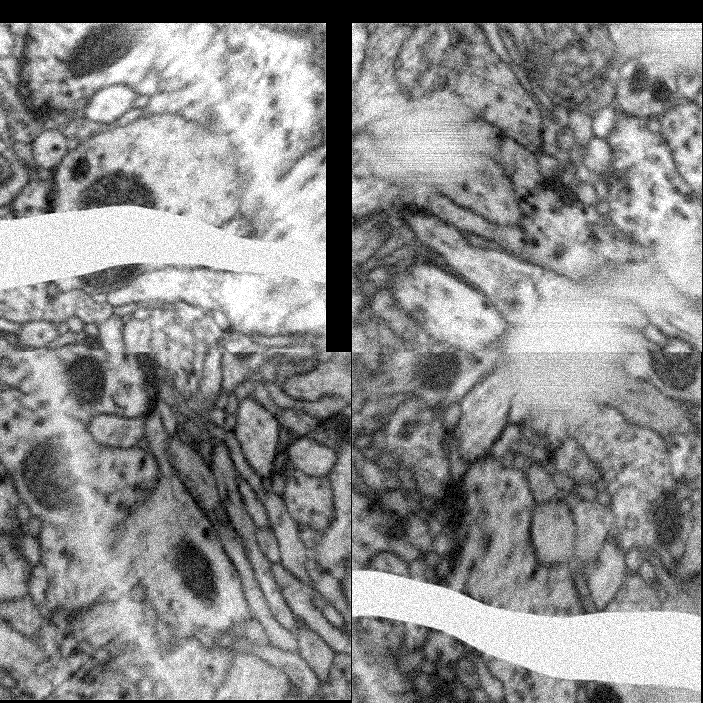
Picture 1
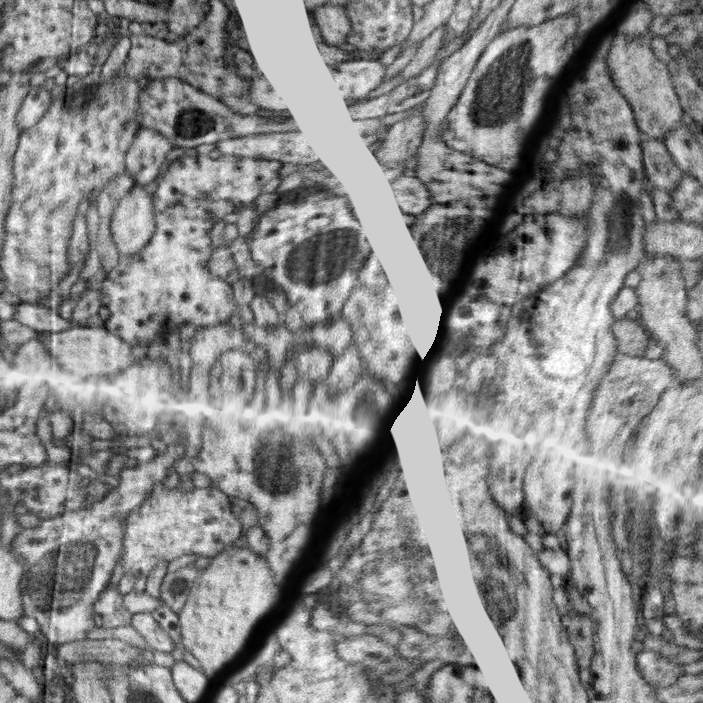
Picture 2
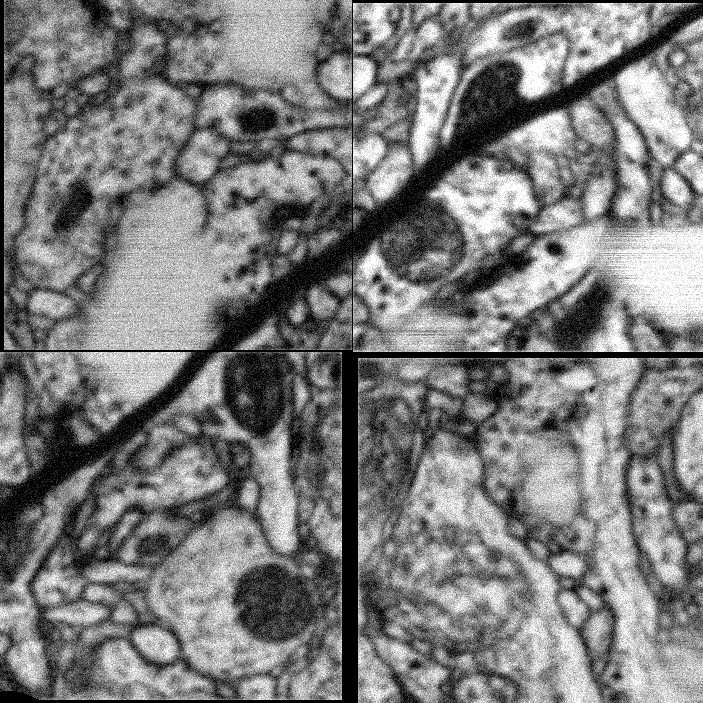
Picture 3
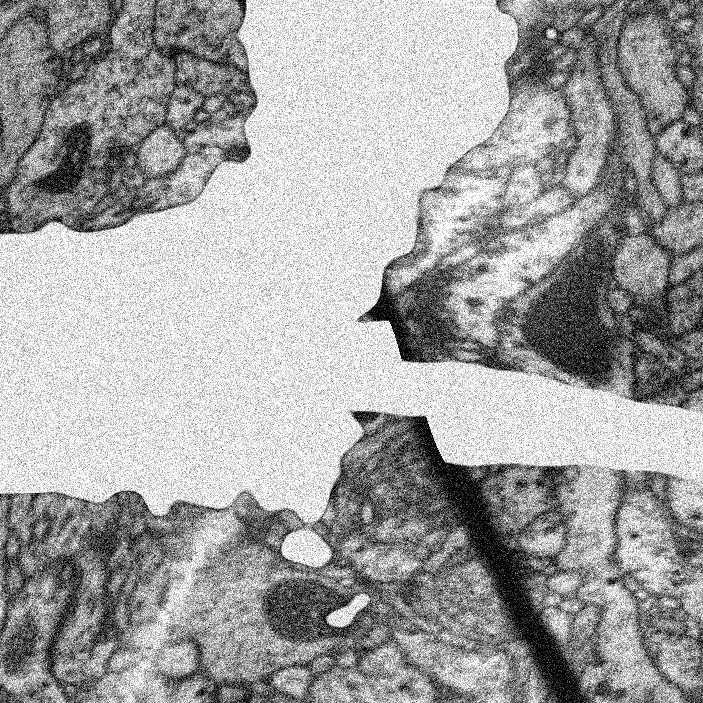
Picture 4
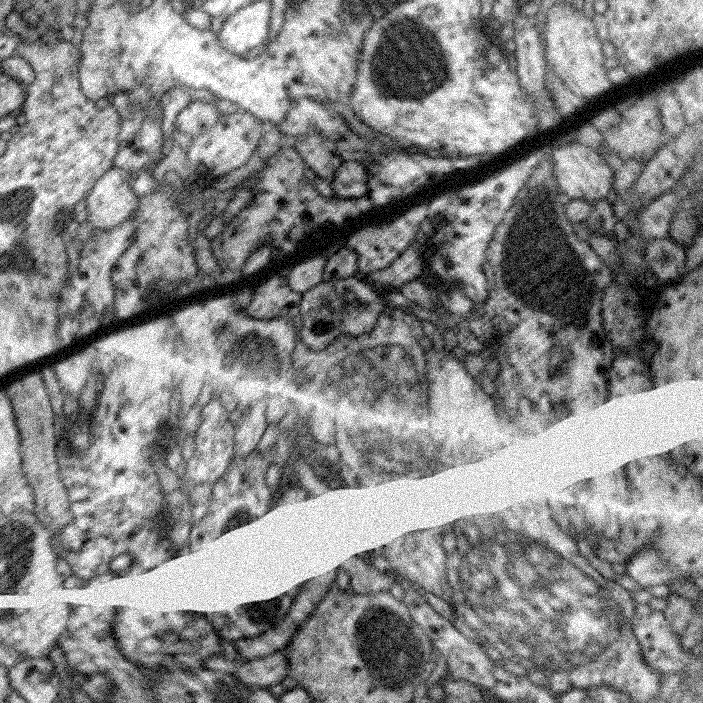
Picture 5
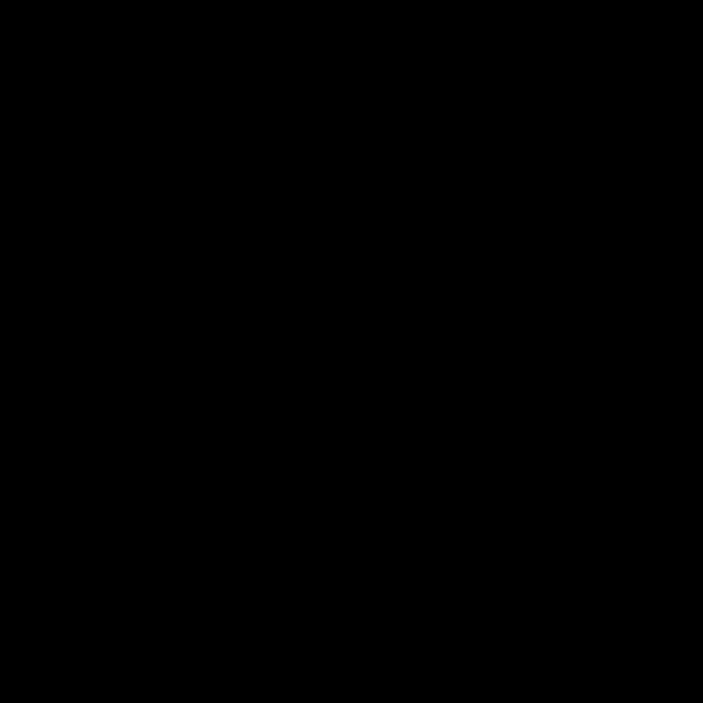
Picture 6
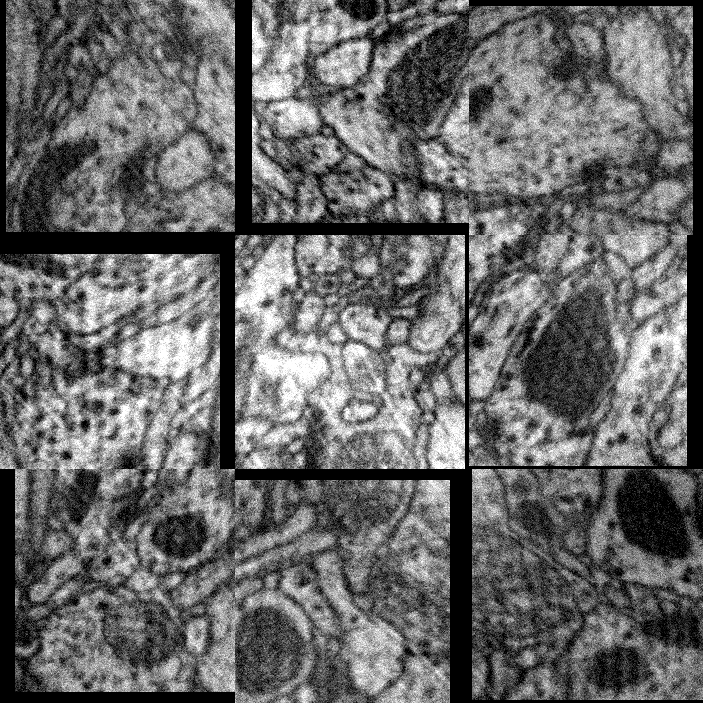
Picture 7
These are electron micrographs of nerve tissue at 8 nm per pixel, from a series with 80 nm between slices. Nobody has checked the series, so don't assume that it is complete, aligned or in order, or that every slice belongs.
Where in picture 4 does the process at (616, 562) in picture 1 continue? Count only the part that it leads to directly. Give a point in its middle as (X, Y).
(187, 100)

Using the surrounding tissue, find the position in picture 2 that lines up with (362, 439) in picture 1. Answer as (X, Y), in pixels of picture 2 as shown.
(151, 449)

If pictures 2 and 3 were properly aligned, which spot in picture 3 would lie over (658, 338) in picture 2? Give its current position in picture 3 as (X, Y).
(672, 342)

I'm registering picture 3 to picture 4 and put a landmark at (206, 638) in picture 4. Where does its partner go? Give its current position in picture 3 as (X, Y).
(180, 627)

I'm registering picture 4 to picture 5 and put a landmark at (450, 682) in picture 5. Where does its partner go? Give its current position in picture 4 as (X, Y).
(376, 662)

